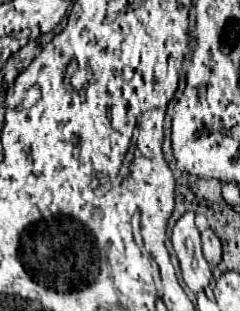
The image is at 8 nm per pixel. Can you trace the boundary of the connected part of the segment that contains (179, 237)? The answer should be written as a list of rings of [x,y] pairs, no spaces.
[[[188,211],[178,219],[172,229],[172,247],[180,261],[184,283],[196,293],[210,283],[212,271],[200,249],[200,233],[194,225],[194,215],[194,211]]]

